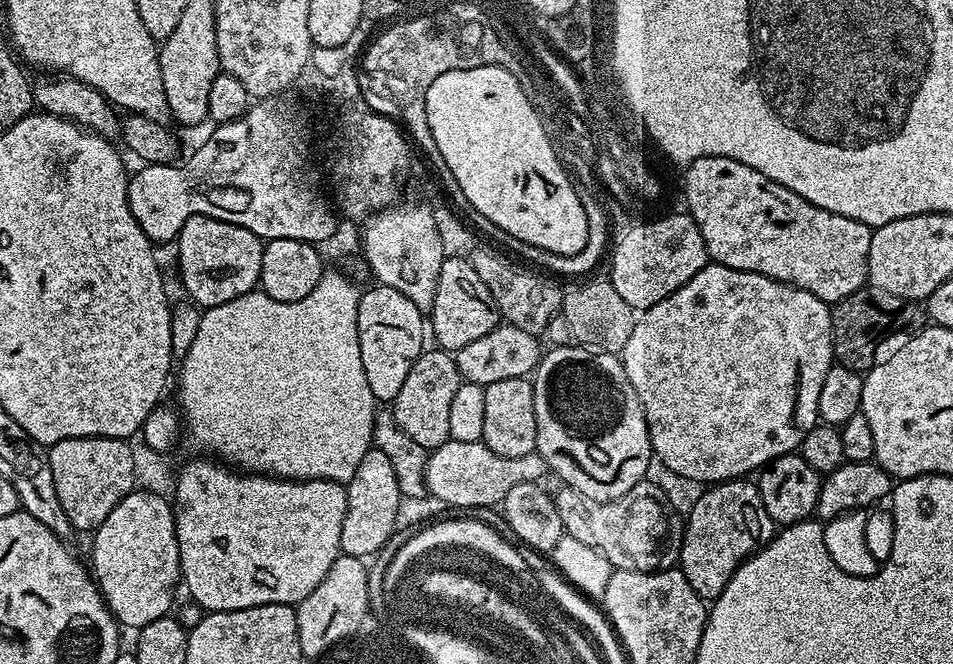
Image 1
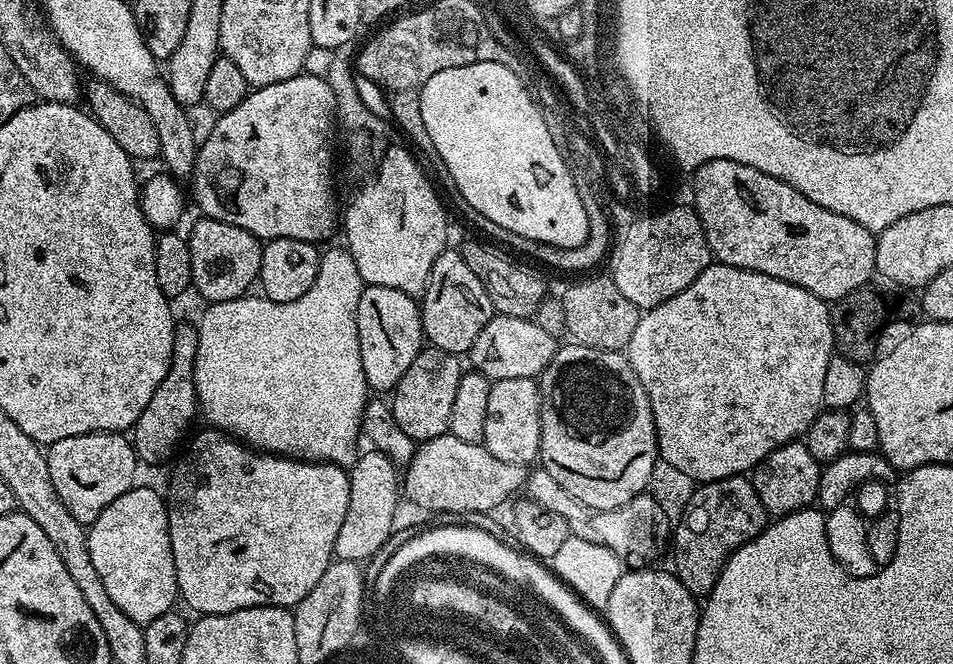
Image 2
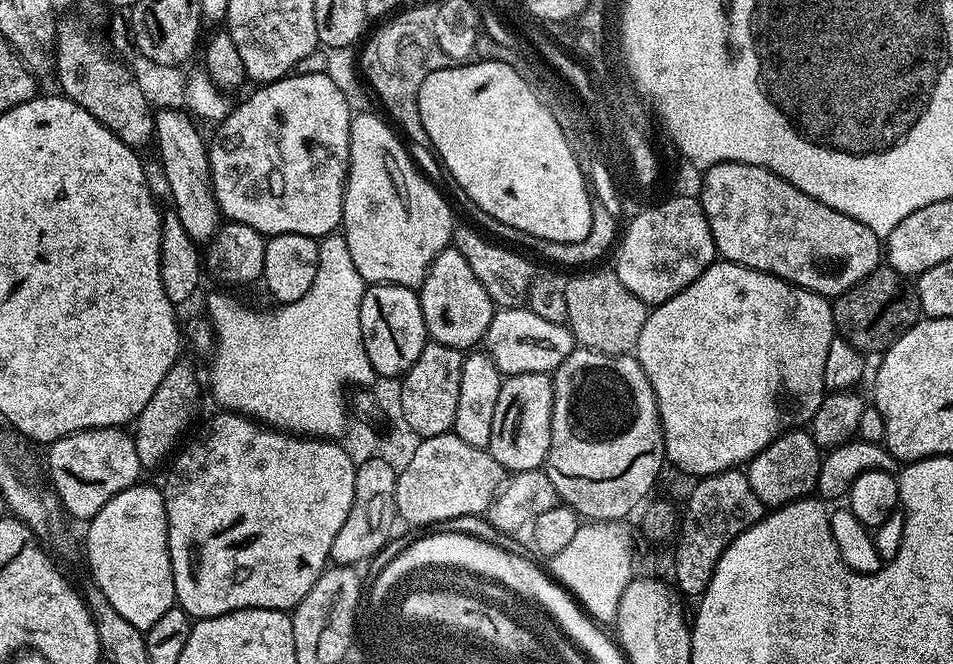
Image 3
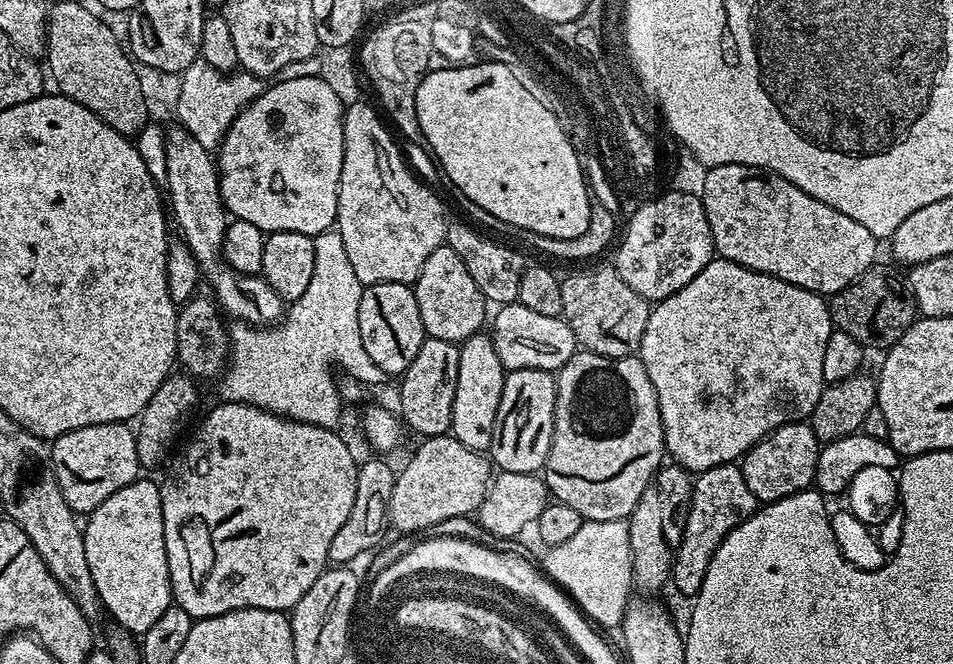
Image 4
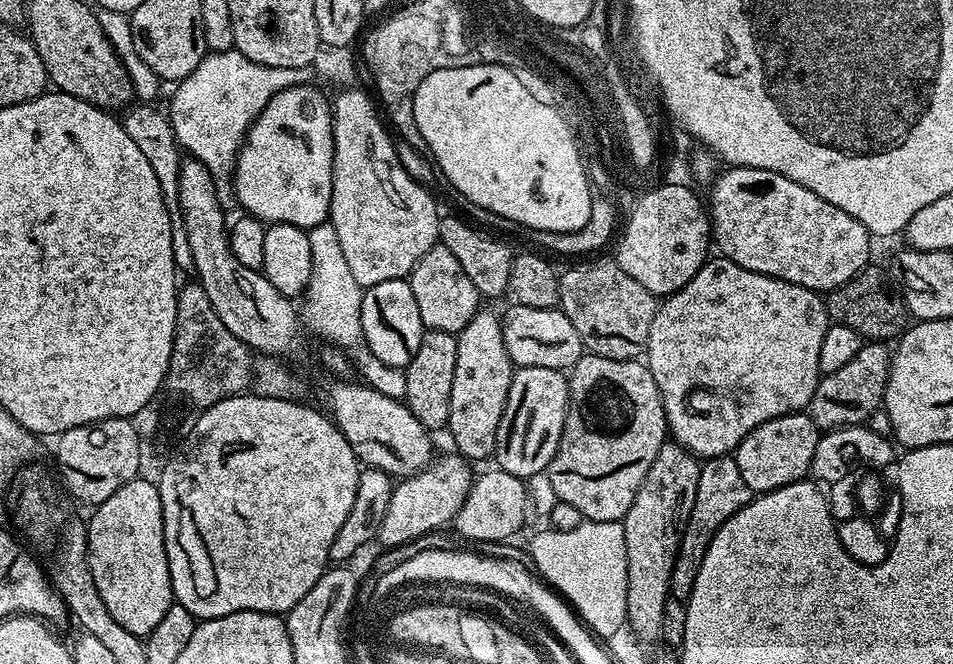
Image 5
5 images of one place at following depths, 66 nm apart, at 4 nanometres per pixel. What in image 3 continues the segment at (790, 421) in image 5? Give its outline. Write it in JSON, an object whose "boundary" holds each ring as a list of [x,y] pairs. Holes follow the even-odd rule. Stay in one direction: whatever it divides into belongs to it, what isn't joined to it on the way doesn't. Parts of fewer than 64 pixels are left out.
{"boundary":[[[781,431],[753,460],[746,465],[746,475],[754,494],[763,502],[765,509],[775,510],[795,500],[811,497],[816,492],[818,470],[822,459],[821,449],[817,448],[811,431]]]}

